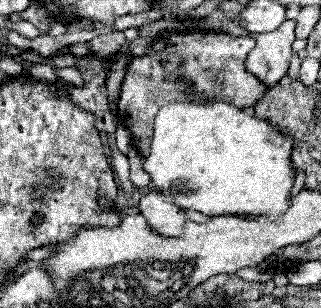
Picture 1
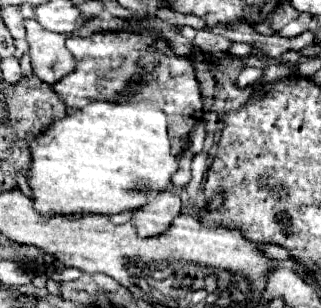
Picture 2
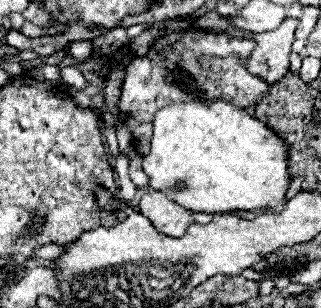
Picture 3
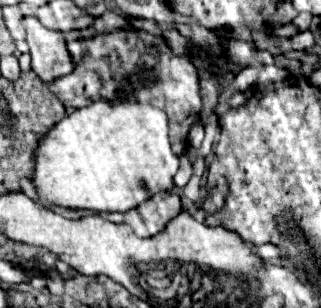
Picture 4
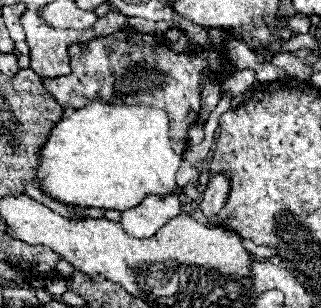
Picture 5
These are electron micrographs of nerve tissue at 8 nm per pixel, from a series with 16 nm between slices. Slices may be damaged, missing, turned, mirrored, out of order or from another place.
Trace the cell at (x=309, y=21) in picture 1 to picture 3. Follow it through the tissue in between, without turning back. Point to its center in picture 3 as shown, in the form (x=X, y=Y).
(x=307, y=16)

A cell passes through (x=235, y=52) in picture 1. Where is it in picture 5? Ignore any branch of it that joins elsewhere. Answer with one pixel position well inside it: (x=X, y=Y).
(x=128, y=67)

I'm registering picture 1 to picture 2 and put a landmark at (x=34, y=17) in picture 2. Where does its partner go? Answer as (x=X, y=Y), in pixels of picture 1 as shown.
(x=286, y=17)

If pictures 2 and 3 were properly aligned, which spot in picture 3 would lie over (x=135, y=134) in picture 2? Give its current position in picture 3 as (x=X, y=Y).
(x=185, y=134)

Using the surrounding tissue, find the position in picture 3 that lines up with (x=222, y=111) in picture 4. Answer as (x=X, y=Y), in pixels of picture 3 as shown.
(x=98, y=111)

